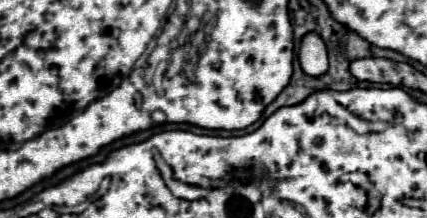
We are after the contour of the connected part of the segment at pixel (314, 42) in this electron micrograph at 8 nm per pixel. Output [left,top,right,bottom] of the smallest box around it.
[299,32,329,78]

